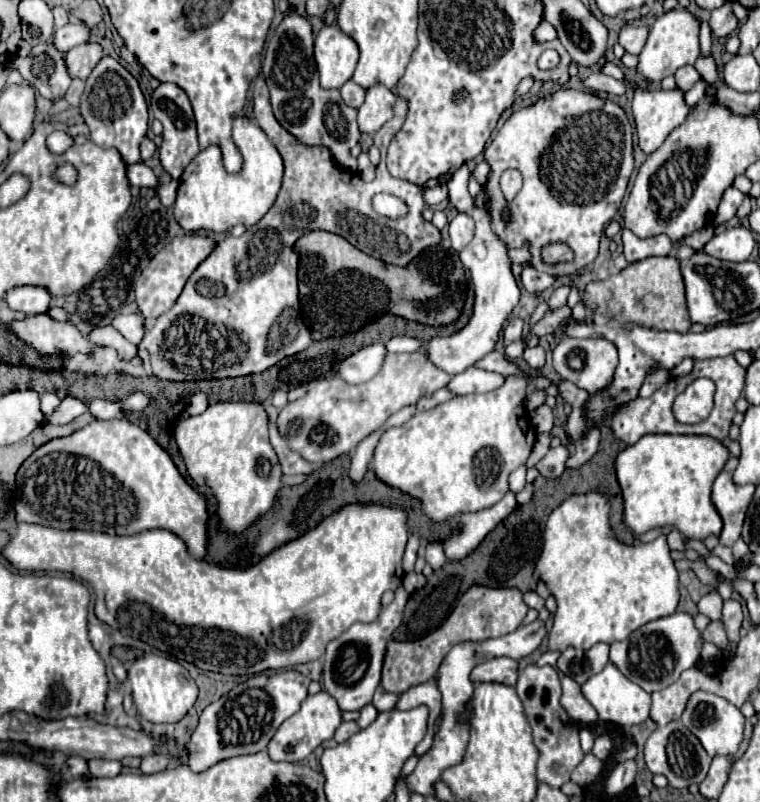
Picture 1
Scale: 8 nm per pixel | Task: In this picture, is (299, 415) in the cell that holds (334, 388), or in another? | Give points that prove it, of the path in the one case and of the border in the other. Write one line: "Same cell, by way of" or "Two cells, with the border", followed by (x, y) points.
Same cell, by way of (313, 398)

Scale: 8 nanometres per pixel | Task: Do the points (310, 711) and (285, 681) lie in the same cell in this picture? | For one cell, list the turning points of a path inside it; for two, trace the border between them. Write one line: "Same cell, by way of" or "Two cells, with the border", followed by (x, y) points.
Two cells, with the border (266, 750), (267, 745), (271, 742), (281, 723), (299, 711), (301, 703), (308, 695)

